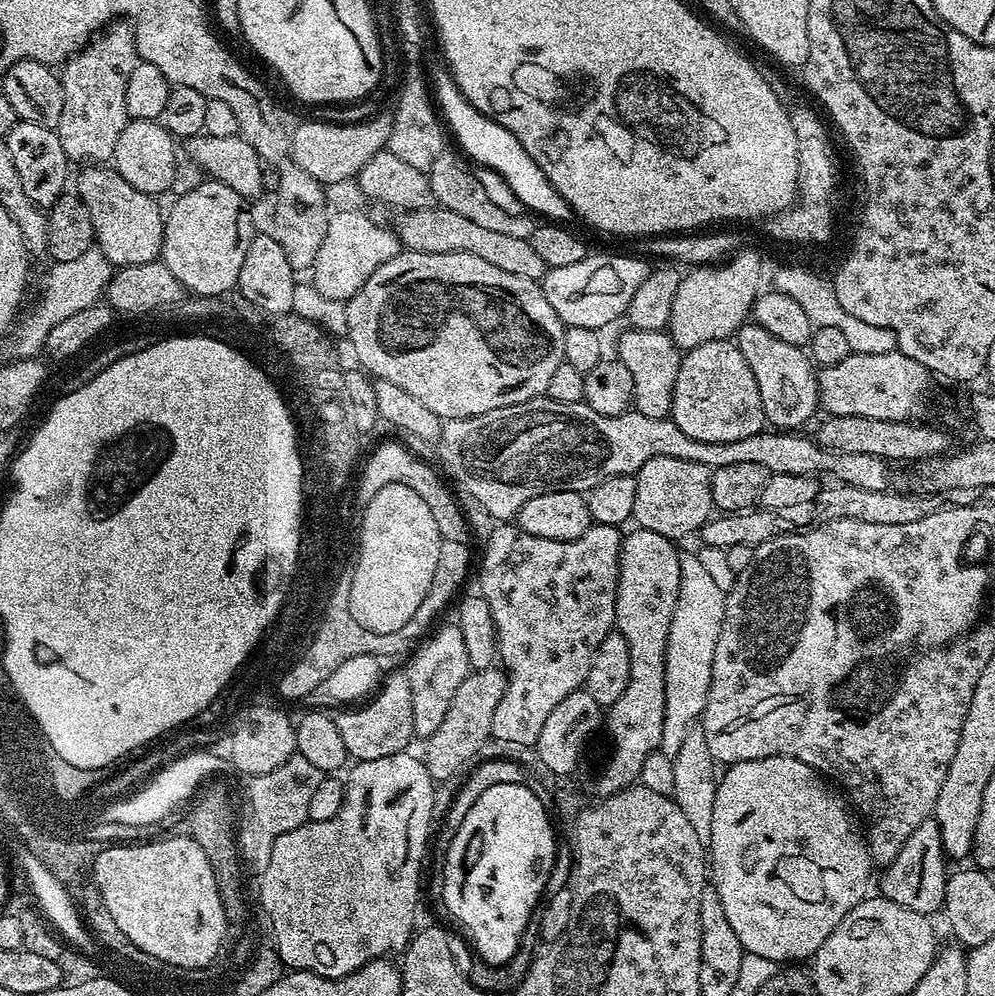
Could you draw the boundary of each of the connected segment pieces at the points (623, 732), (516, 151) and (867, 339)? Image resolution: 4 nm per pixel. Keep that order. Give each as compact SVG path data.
M633 527L633 532L620 541L620 569L616 578L616 623L615 631L626 638L626 646L630 649L630 678L626 690L618 702L614 702L606 712L606 728L612 739L612 757L604 768L596 788L601 797L612 796L624 788L630 788L640 778L640 768L644 759L657 751L662 738L662 714L664 713L664 651L670 634L670 622L674 618L674 606L678 602L678 586L680 585L680 552L673 541L662 534L654 534L654 530Z
M440 76L440 80L435 79L430 84L434 89L434 96L438 101L439 111L442 113L443 123L446 125L451 139L453 136L460 143L459 151L473 165L497 172L508 183L509 190L525 204L523 207L529 213L539 214L552 222L568 222L568 219L573 219L574 213L571 206L565 202L562 194L558 194L556 187L548 181L546 174L538 166L538 162L534 162L534 158L530 158L530 154L526 154L526 150L522 150L522 142L518 142L518 138L514 138L514 134L510 134L510 130L506 130L488 116L483 116L460 93L460 87L456 85L452 76Z
M780 268L772 276L771 287L777 292L785 292L802 310L806 313L806 318L816 328L822 326L835 326L837 330L842 330L846 342L850 342L850 352L858 354L886 354L897 351L896 335L882 326L870 326L870 322L862 322L862 318L854 318L854 314L846 314L842 310L842 305L838 303L838 298L834 294L831 283L827 279L823 280L816 272L811 272L808 268Z

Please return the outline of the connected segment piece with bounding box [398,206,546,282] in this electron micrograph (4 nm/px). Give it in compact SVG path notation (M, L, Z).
M439 206L405 212L399 218L400 243L409 252L474 254L478 258L486 258L490 266L506 270L506 274L518 274L518 278L530 278L537 282L544 279L546 269L542 258L538 258L538 253L535 252L534 246L530 246L528 240L513 238L494 230L485 230L483 226L462 218L462 214L454 214L454 210L446 210Z

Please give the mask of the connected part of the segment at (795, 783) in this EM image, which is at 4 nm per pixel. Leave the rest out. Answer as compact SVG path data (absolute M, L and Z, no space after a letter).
M771 756L723 769L714 794L710 876L716 879L713 881L718 898L722 898L726 918L730 918L730 926L745 952L777 962L807 961L834 934L834 926L866 899L874 865L868 857L865 833L851 815L841 793L806 762Z

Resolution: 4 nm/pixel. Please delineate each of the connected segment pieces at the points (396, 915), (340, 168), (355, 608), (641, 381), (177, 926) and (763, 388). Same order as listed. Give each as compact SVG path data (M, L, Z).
M405 750L398 754L390 754L386 758L374 758L353 763L351 765L352 773L346 776L342 810L338 810L338 814L334 814L334 818L326 818L326 822L309 820L307 824L282 834L274 842L270 853L270 862L258 876L260 878L260 904L264 907L269 922L272 923L270 936L275 941L276 952L285 969L313 972L319 976L337 980L348 976L351 972L357 972L359 968L366 966L372 960L392 954L388 952L400 954L408 947L408 942L412 939L414 929L417 927L416 903L420 900L420 863L424 860L424 851L427 853L430 848L430 833L434 828L432 807L436 804L437 788L432 776L426 770L423 759L419 755L411 756L410 753L411 751Z
M380 114L357 124L332 124L314 118L309 120L293 129L291 158L300 169L325 186L357 177L366 162L385 151L393 121L389 115Z
M405 484L379 485L373 491L370 502L363 505L362 512L364 517L360 520L360 553L356 556L356 569L348 584L348 601L350 614L358 621L358 626L379 637L382 634L394 634L394 630L402 630L402 626L414 618L414 610L422 606L422 598L426 598L434 582L441 538L438 522L434 522L430 506L422 502L422 494L410 490L410 486Z
M629 327L616 344L615 355L630 370L634 378L632 402L635 411L646 414L646 418L668 416L672 409L672 390L680 365L681 349L673 343L669 333L664 330L638 330Z
M166 838L153 839L146 844L129 844L127 846L108 846L95 854L94 867L96 866L96 884L100 887L99 898L102 904L119 921L122 933L129 936L129 940L137 940L143 948L149 948L156 952L156 956L171 958L172 964L204 964L208 956L212 956L214 942L220 940L220 909L223 908L222 902L214 898L216 891L208 885L208 871L204 864L204 856L196 848L196 844L169 844Z
M744 322L735 332L734 343L739 348L762 398L764 419L776 430L798 430L815 412L818 412L820 395L816 373L809 353L801 346L790 346L782 338L774 338L770 330L762 330L755 322Z

